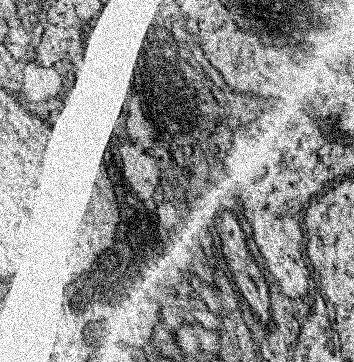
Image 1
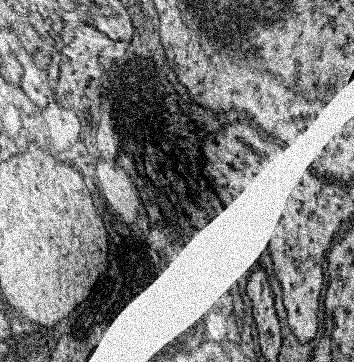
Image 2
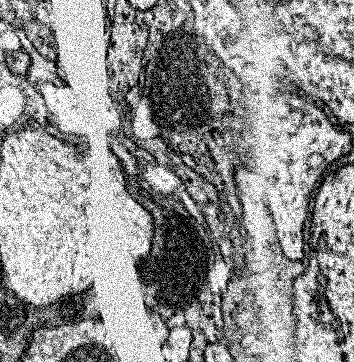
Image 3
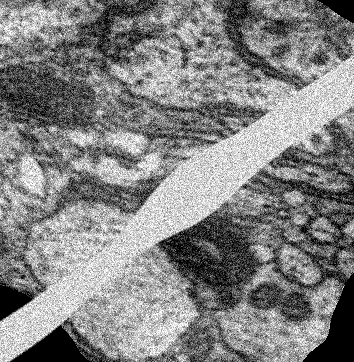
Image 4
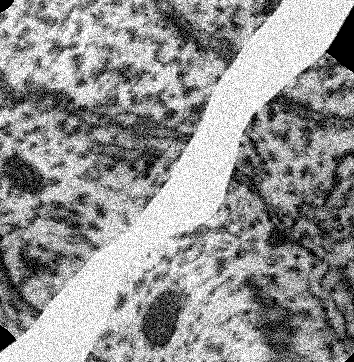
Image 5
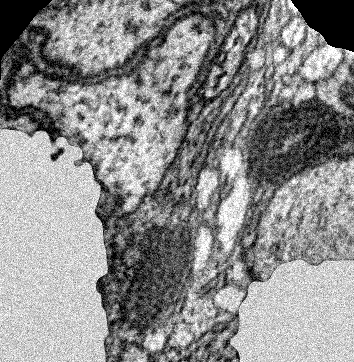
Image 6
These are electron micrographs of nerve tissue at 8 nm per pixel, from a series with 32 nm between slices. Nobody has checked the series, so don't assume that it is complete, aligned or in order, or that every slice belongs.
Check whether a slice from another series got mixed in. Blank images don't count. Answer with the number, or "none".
5

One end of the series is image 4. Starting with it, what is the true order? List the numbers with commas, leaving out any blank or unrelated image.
4, 6, 1, 2, 3

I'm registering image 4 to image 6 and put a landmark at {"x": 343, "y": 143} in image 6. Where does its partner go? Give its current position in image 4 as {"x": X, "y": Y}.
{"x": 211, "y": 290}

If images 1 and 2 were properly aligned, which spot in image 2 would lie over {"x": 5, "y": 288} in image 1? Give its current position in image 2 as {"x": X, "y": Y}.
{"x": 56, "y": 337}

